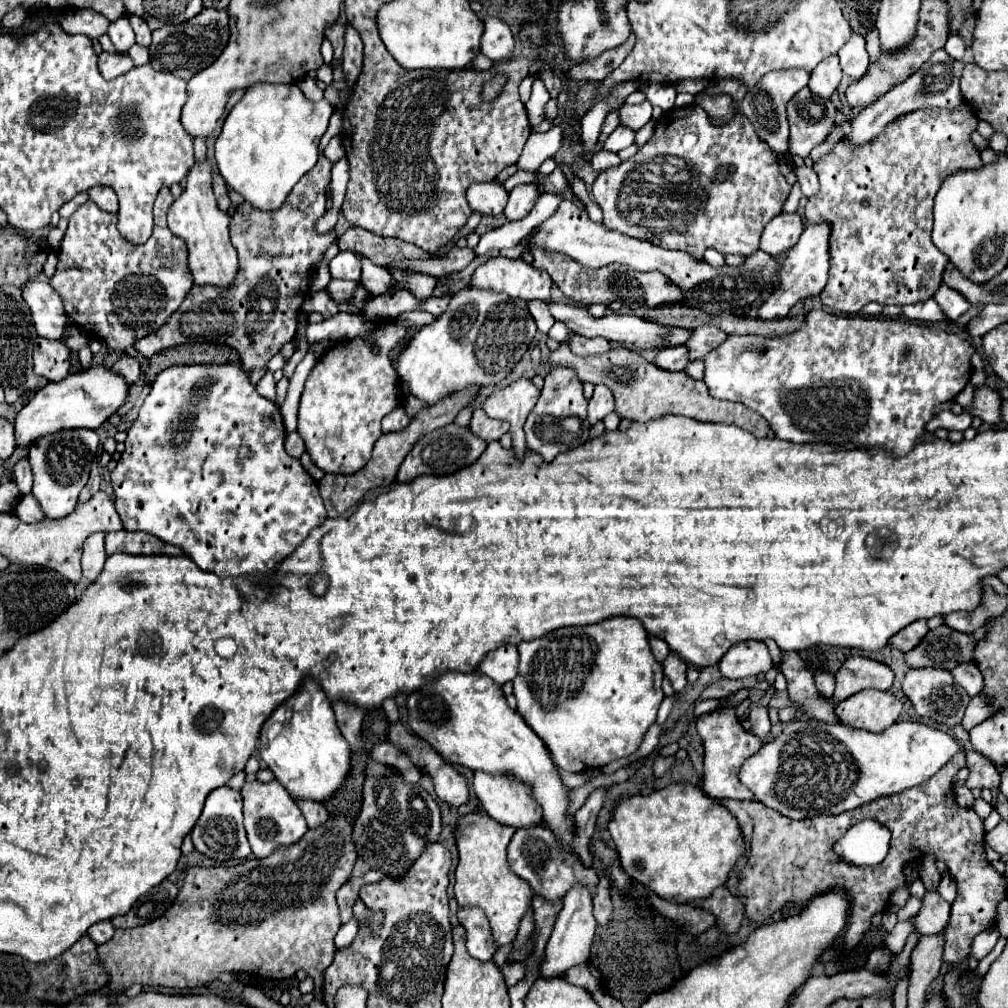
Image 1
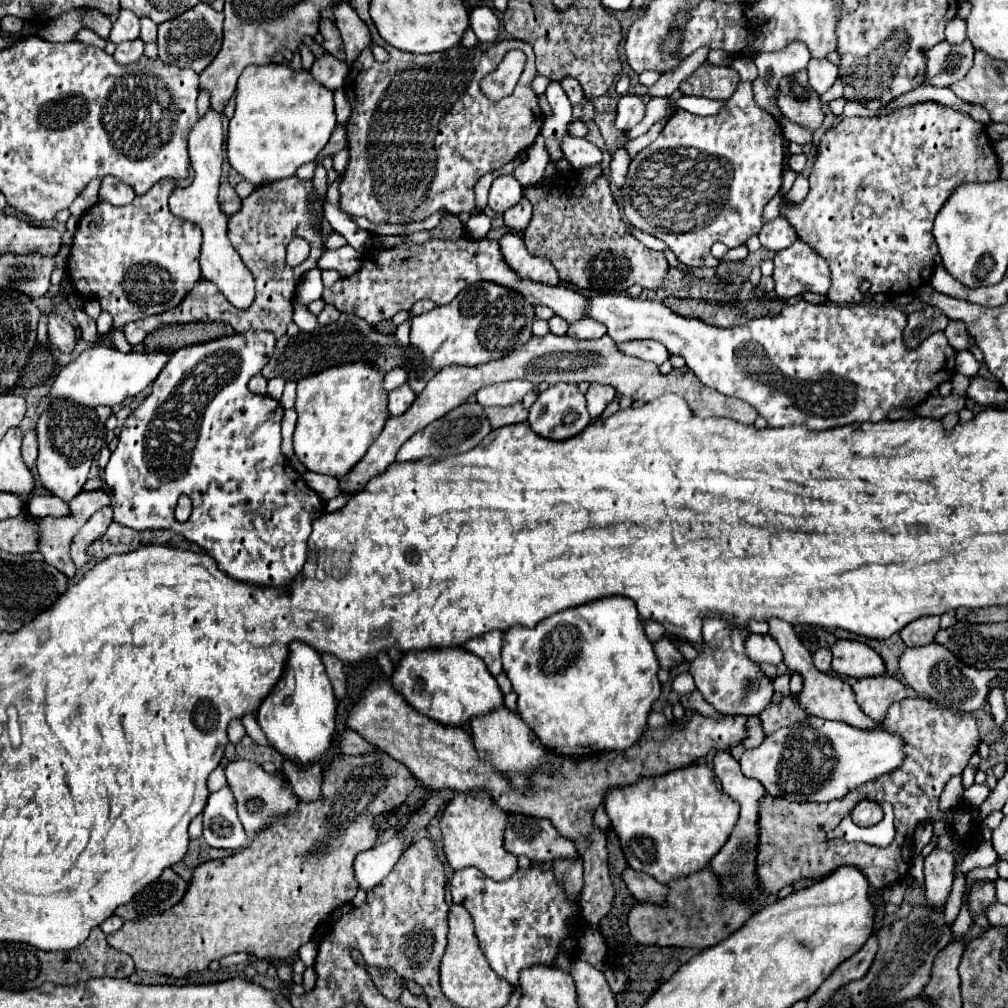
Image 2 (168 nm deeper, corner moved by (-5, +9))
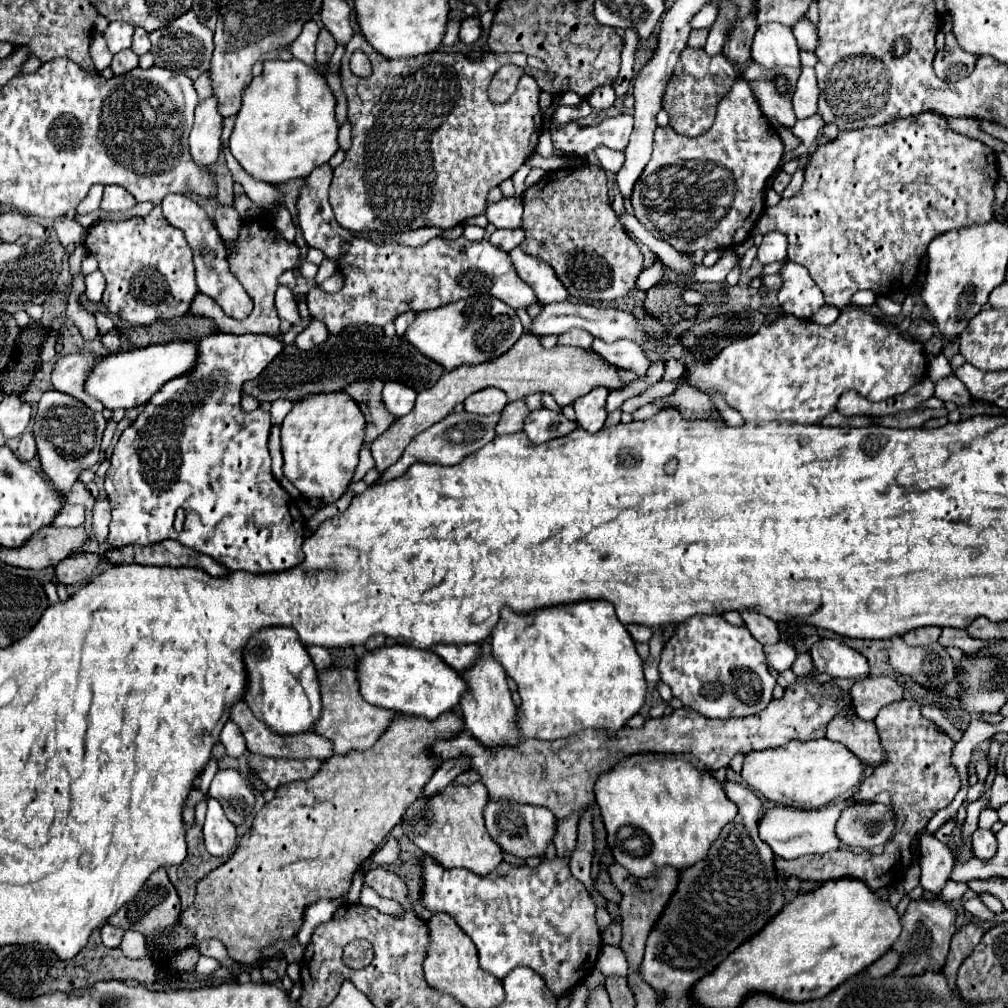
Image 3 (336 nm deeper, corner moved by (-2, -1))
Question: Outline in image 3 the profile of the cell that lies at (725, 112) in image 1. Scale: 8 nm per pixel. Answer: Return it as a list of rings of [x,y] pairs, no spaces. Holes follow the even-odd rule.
[[[685,48],[679,56],[677,68],[673,70],[673,76],[669,78],[669,84],[665,86],[663,110],[669,114],[669,126],[677,134],[685,134],[689,138],[705,134],[715,120],[719,100],[731,90],[735,80],[735,68],[723,54],[709,56],[703,48]]]

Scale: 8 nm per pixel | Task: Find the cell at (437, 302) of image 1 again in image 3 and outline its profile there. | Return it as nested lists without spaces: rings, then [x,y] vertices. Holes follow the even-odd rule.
[[[405,312],[405,314],[401,314],[401,316],[397,316],[395,318],[395,332],[397,332],[397,336],[403,336],[405,334],[405,330],[407,330],[407,326],[413,322],[413,318],[415,318],[415,312]]]

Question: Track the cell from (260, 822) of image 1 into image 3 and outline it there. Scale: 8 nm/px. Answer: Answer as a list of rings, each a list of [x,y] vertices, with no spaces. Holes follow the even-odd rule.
[[[219,770],[209,786],[209,796],[215,800],[225,800],[225,816],[235,826],[241,826],[245,816],[253,812],[253,792],[237,770]]]

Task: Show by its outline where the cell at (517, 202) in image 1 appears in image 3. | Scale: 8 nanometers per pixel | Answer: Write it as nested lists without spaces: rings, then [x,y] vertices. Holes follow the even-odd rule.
[[[521,228],[517,230],[495,230],[489,238],[491,244],[497,244],[497,248],[503,248],[503,252],[513,250],[515,246],[519,246],[525,238],[525,232]]]

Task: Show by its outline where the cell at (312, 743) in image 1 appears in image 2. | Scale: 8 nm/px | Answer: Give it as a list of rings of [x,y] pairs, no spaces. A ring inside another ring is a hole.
[[[304,642],[290,644],[290,658],[286,668],[294,672],[294,692],[284,696],[284,700],[278,704],[276,694],[284,688],[284,680],[280,680],[272,694],[258,708],[256,720],[264,730],[270,746],[278,754],[300,766],[316,764],[332,748],[332,740],[336,734],[336,698],[332,692],[332,684],[328,682],[320,654]]]

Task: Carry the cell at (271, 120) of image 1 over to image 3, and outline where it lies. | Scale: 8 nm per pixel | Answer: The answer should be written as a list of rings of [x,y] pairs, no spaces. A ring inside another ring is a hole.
[[[295,58],[289,62],[265,62],[263,74],[253,78],[245,90],[243,106],[235,120],[229,148],[255,180],[277,184],[305,178],[313,168],[327,164],[339,150],[335,96],[321,72]]]

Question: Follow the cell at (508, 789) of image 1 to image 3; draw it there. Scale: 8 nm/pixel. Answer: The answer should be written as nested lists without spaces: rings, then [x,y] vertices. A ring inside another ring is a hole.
[[[481,642],[481,660],[473,664],[473,668],[467,668],[461,678],[465,684],[469,684],[469,692],[461,698],[461,712],[465,720],[465,728],[473,734],[475,740],[479,740],[485,746],[515,746],[519,742],[519,722],[517,722],[517,708],[511,700],[509,686],[505,682],[505,670],[491,654],[491,644]]]

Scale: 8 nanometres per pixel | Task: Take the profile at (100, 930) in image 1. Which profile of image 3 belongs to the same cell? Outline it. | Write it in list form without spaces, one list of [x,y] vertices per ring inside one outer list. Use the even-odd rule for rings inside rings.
[[[105,924],[103,930],[101,930],[101,938],[103,938],[103,944],[105,944],[107,948],[119,948],[123,934],[125,934],[125,932],[123,932],[121,928],[115,928],[115,926],[111,926],[111,924]]]

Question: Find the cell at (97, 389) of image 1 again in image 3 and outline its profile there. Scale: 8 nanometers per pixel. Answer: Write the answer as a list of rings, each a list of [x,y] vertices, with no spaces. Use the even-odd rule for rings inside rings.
[[[173,340],[173,344],[153,344],[149,348],[133,348],[129,352],[109,354],[93,368],[85,382],[85,390],[109,410],[129,410],[135,406],[143,406],[155,392],[163,388],[163,384],[177,376],[193,372],[199,354],[197,344],[199,340]]]

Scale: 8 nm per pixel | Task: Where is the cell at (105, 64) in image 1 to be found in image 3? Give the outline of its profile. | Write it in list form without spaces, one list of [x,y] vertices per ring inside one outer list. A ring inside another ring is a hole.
[[[121,50],[119,54],[113,56],[113,62],[111,62],[111,70],[115,74],[127,74],[137,66],[139,66],[139,56],[133,50]]]

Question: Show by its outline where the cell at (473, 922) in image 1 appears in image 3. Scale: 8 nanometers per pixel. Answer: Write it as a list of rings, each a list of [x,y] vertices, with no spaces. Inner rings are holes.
[[[423,854],[423,856],[421,856],[421,868],[423,868],[423,872],[421,872],[421,876],[423,876],[421,904],[423,904],[427,910],[431,910],[433,914],[445,912],[445,914],[453,916],[453,920],[463,928],[463,932],[465,932],[465,934],[473,940],[473,944],[477,946],[481,968],[487,970],[489,974],[493,974],[495,978],[503,980],[513,968],[517,968],[517,966],[527,966],[527,968],[533,968],[533,970],[545,980],[547,988],[549,988],[555,996],[563,996],[563,994],[569,992],[569,988],[573,988],[573,984],[579,984],[579,982],[589,974],[589,970],[595,966],[595,960],[597,960],[597,956],[599,956],[599,952],[601,952],[601,936],[599,936],[599,928],[597,928],[597,922],[595,922],[595,902],[593,902],[593,898],[589,896],[587,888],[585,888],[577,878],[571,876],[571,872],[569,872],[569,860],[559,858],[559,856],[555,856],[553,860],[543,858],[541,864],[535,866],[535,868],[529,868],[529,866],[513,866],[513,864],[509,864],[509,862],[501,862],[489,876],[477,876],[477,874],[473,874],[473,872],[469,872],[469,870],[453,870],[453,868],[447,870],[447,868],[441,868],[441,866],[437,864],[437,860],[433,860],[431,856]]]

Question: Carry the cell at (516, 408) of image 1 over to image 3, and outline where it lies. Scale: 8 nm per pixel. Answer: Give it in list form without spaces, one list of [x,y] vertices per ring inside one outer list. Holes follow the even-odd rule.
[[[485,388],[469,396],[463,402],[463,406],[465,406],[465,412],[471,412],[471,414],[493,414],[493,412],[501,412],[507,406],[507,396],[497,388]]]

